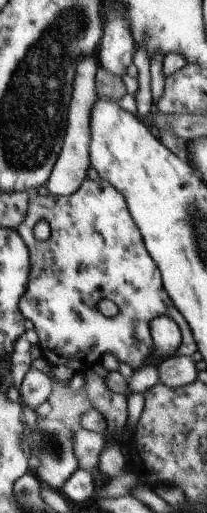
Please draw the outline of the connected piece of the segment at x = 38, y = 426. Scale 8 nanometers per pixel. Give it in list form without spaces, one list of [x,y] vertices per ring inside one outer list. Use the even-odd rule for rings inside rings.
[[[36,415],[35,419],[35,432],[29,432],[31,439],[34,442],[35,450],[37,452],[38,465],[33,468],[31,472],[38,479],[38,481],[44,486],[51,487],[52,489],[60,489],[65,483],[65,479],[71,475],[77,467],[77,459],[73,455],[73,432],[71,429],[65,427],[61,421],[55,421],[55,419],[49,419],[44,417],[39,418]]]

